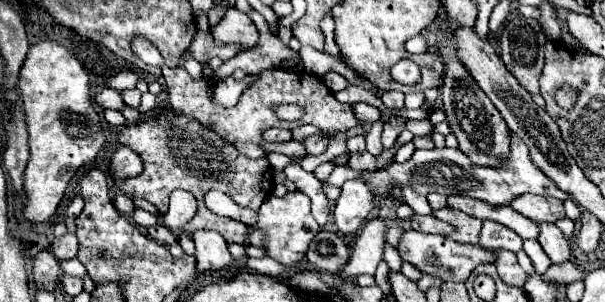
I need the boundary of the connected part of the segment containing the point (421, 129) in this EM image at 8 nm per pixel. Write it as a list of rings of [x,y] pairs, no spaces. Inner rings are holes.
[[[401,117],[401,121],[405,121],[405,125],[408,125],[408,129],[414,134],[414,136],[423,136],[424,134],[431,134],[433,127],[429,125],[429,121],[407,119],[407,117]]]

